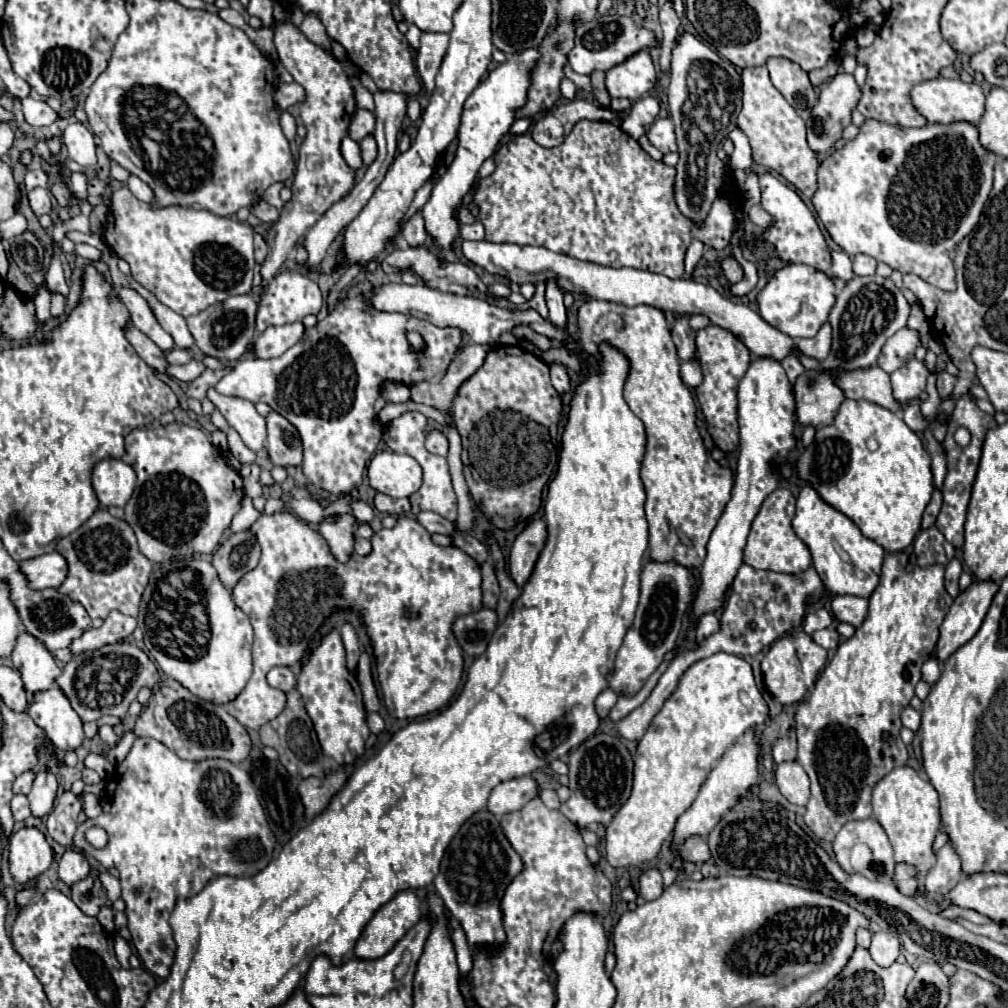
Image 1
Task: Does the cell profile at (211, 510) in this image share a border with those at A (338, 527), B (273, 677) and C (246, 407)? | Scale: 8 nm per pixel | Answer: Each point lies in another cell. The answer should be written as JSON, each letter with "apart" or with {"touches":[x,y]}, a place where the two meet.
{"A":"apart","B":"apart","C":"apart"}

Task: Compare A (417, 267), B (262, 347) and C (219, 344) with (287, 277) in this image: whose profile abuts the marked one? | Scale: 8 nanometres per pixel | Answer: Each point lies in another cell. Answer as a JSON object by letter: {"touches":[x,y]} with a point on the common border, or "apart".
{"A":"apart","B":{"touches":[279,324]},"C":{"touches":[255,315]}}

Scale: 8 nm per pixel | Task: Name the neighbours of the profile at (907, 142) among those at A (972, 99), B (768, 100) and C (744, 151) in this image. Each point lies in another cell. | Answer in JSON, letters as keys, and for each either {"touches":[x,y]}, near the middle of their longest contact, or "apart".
{"A":{"touches":[953,122]},"B":{"touches":[817,179]},"C":"apart"}

